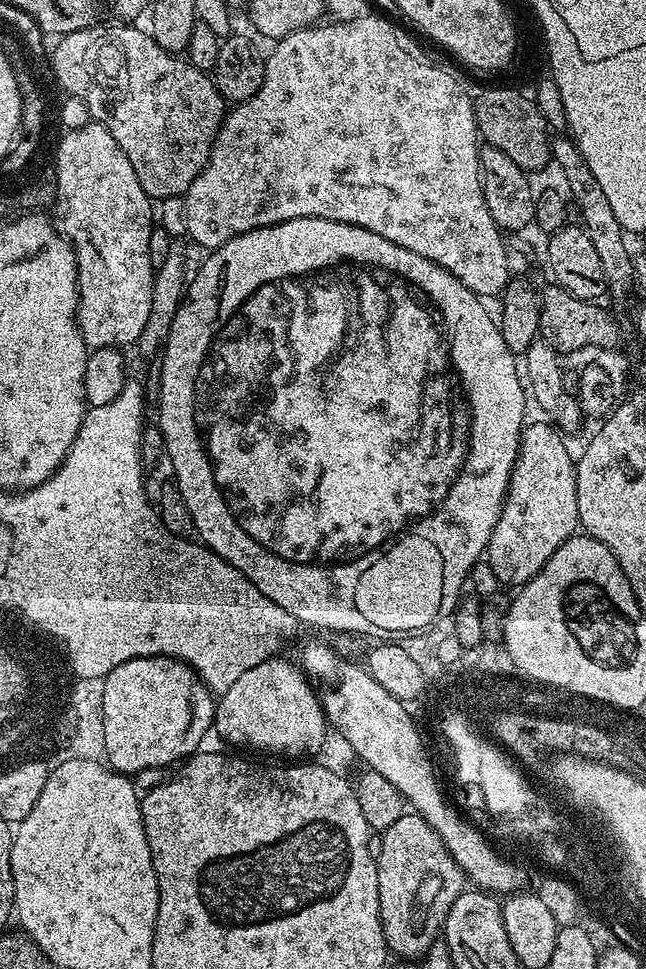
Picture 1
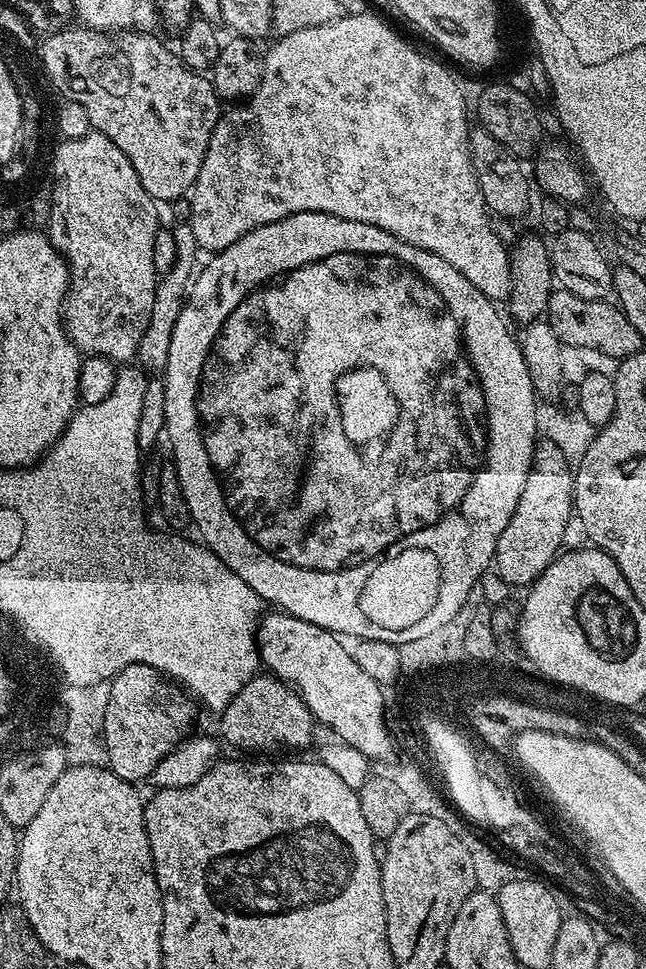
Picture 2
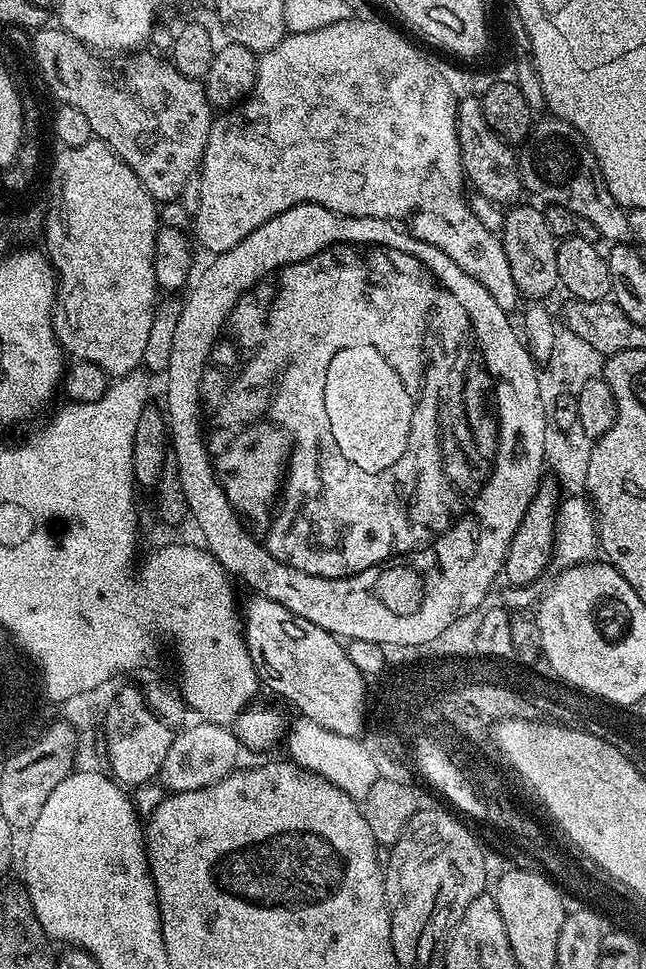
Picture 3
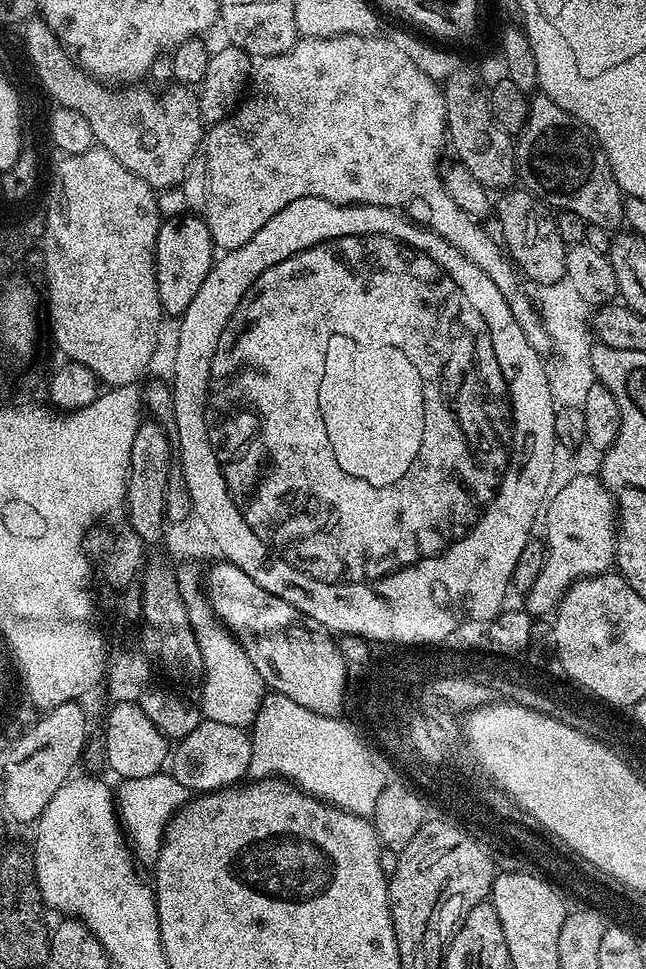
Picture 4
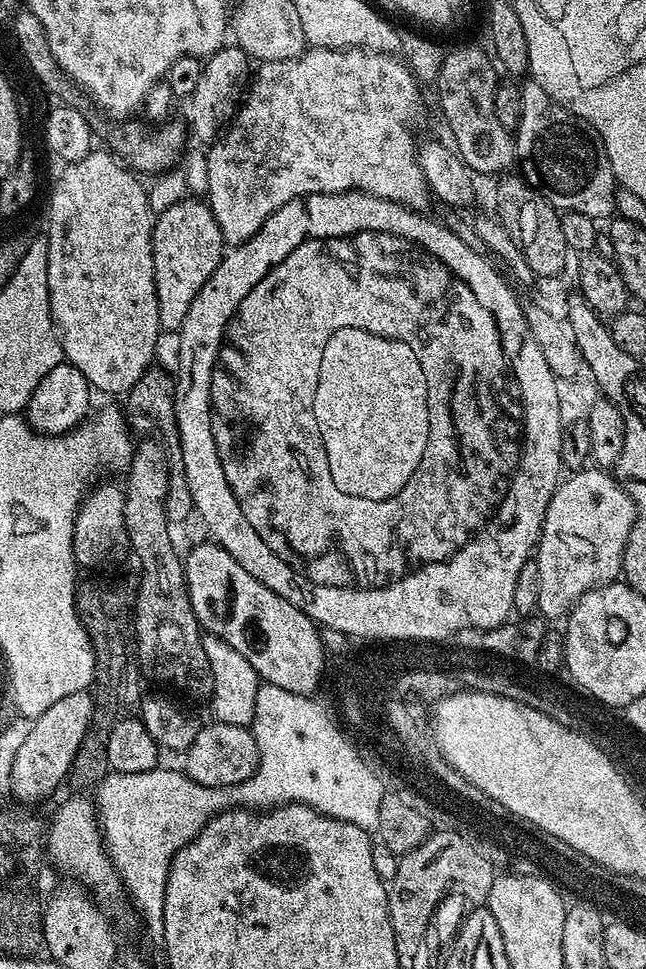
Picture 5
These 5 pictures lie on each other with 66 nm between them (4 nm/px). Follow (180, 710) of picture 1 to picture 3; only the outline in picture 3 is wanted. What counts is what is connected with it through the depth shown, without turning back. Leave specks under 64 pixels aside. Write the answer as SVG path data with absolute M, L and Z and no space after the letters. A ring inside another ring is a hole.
M138 690L121 691L118 706L112 708L111 717L102 722L102 733L106 750L108 746L111 775L124 786L147 785L159 777L174 735L173 729L150 711L142 692Z

